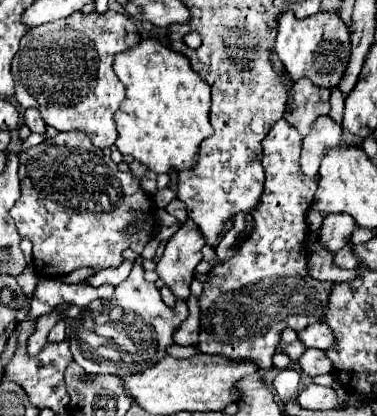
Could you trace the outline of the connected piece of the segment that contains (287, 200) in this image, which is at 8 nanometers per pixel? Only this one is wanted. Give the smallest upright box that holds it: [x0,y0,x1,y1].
[196,119,332,369]

